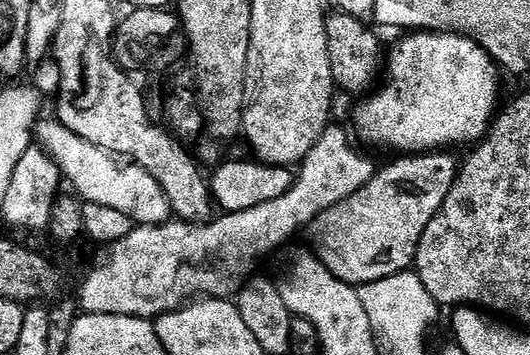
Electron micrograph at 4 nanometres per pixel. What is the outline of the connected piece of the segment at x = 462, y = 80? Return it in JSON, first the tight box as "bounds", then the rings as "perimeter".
{"bounds":[352,31,501,155],"perimeter":[[[412,31],[404,37],[392,49],[392,54],[387,54],[386,57],[386,76],[383,78],[382,84],[375,91],[369,92],[363,98],[364,101],[352,113],[352,121],[356,124],[355,136],[365,141],[368,145],[373,145],[376,149],[393,149],[396,155],[419,155],[422,153],[430,153],[433,151],[444,151],[448,145],[468,145],[467,147],[475,146],[477,143],[484,140],[488,136],[488,131],[492,127],[492,122],[497,116],[498,108],[496,104],[500,101],[500,76],[501,70],[498,68],[492,56],[470,37],[461,37],[455,31]]]}

